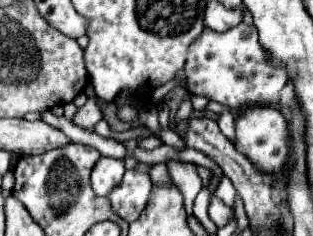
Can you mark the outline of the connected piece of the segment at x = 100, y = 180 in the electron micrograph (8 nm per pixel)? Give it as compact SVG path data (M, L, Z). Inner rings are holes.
M101 156L91 172L91 186L93 186L95 194L107 196L113 190L113 186L117 186L121 182L123 174L125 174L123 160Z

